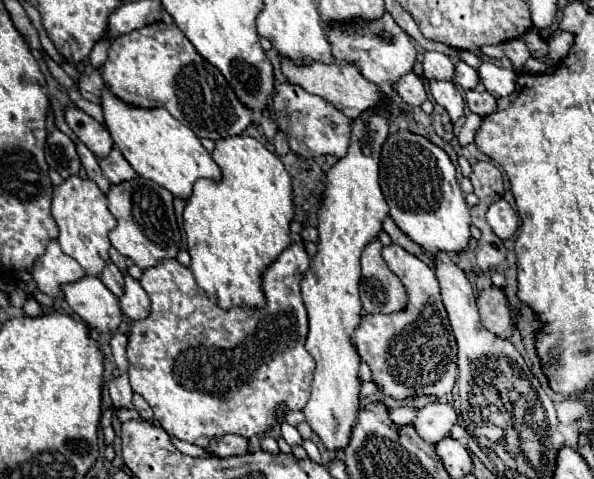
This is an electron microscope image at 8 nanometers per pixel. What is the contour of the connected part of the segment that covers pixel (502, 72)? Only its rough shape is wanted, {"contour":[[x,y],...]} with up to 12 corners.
{"contour":[[485,61],[479,69],[493,97],[515,91],[515,73]]}

